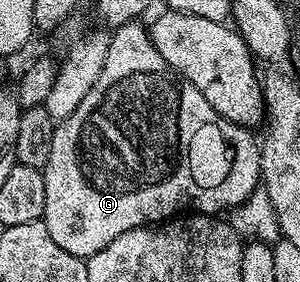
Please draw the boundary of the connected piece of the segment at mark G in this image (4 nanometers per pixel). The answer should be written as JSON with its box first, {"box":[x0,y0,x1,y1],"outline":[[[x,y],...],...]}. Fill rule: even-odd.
{"box":[43,21,261,261],"outline":[[[137,21],[125,23],[112,32],[113,36],[111,34],[108,36],[107,61],[103,61],[103,73],[99,73],[99,81],[91,85],[91,93],[87,93],[87,97],[79,101],[79,109],[75,109],[71,117],[60,120],[54,126],[51,157],[47,157],[47,165],[43,168],[47,185],[47,205],[43,222],[47,233],[51,233],[51,238],[55,240],[55,245],[59,245],[59,249],[86,261],[95,253],[99,253],[99,249],[107,249],[107,245],[111,245],[115,237],[123,237],[123,233],[136,227],[164,223],[188,211],[217,217],[230,209],[240,208],[248,204],[245,202],[252,197],[256,187],[258,190],[261,183],[261,148],[258,136],[253,136],[255,134],[250,128],[241,127],[220,116],[191,81],[185,80],[169,67],[167,61],[159,55],[158,49],[152,44],[148,30],[144,26],[141,28],[141,25]]]}

